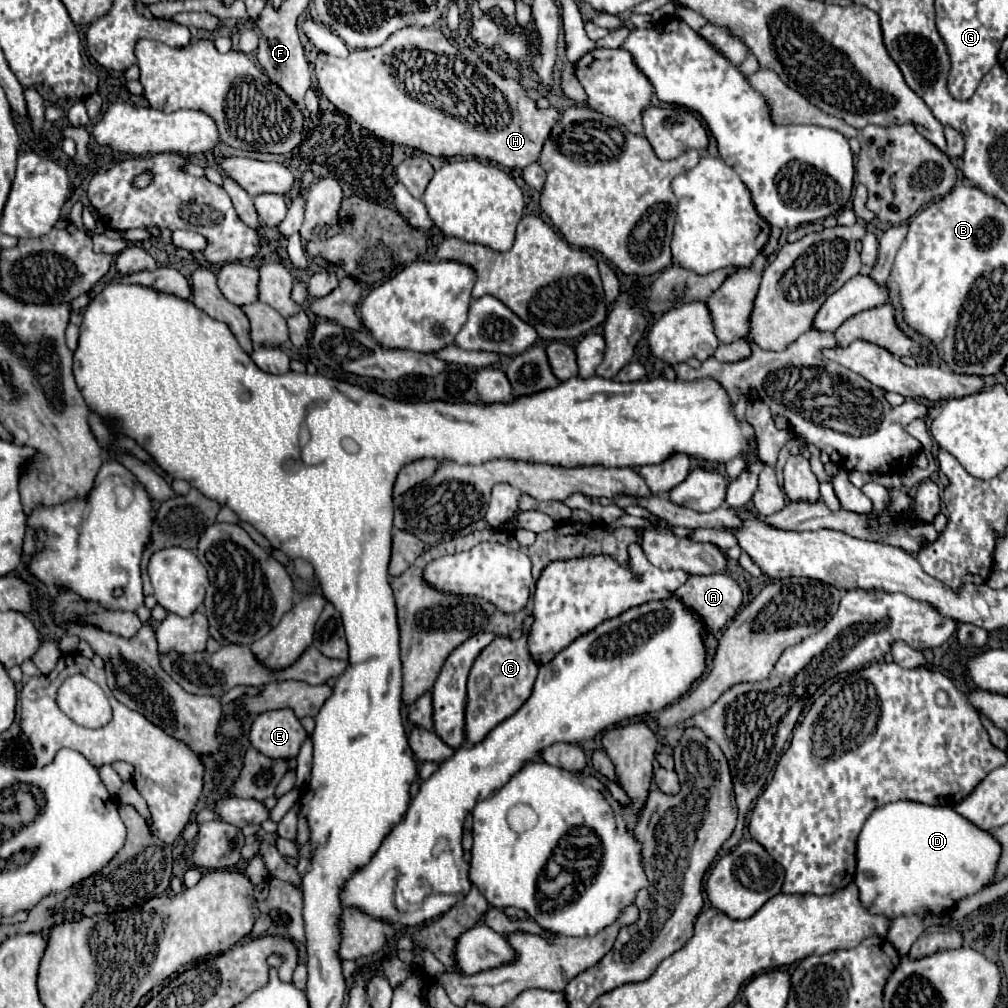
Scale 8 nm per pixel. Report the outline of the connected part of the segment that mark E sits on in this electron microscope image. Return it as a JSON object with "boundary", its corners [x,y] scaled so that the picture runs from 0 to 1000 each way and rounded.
{"boundary":[[[287,702],[257,708],[245,726],[245,734],[249,736],[249,740],[271,754],[295,752],[303,732],[303,722]]]}

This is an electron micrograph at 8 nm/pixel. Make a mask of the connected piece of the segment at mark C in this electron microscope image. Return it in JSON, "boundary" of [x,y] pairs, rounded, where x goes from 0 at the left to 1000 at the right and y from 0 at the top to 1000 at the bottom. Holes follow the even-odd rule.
{"boundary":[[[525,611],[521,615],[521,627],[515,635],[493,631],[471,653],[467,669],[465,669],[465,677],[463,677],[463,700],[461,700],[461,736],[463,738],[467,738],[467,740],[475,738],[495,716],[499,716],[501,712],[511,708],[519,700],[519,696],[527,690],[529,679],[533,673],[533,659],[525,651],[523,635],[521,635],[527,617],[529,617],[529,611]],[[477,669],[481,669],[489,677],[489,685],[485,687],[485,690],[475,690],[471,687],[471,675]]]}

